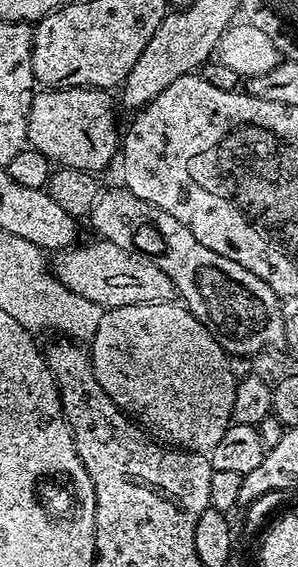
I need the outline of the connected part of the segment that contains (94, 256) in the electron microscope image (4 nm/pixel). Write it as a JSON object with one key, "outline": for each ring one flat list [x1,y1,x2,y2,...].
{"outline":[[92,238,89,244,80,242,55,253,54,271,62,286,74,290,74,294,82,294,82,298,90,298,90,302,106,310,122,306,166,304,176,296,174,282,153,257,122,250,122,246,114,246,114,242,109,240]]}

